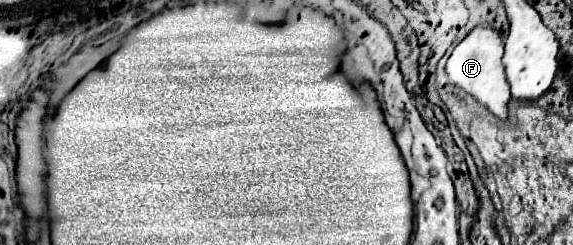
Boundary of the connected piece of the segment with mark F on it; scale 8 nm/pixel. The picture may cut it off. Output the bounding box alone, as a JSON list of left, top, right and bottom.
[446,24,512,120]

